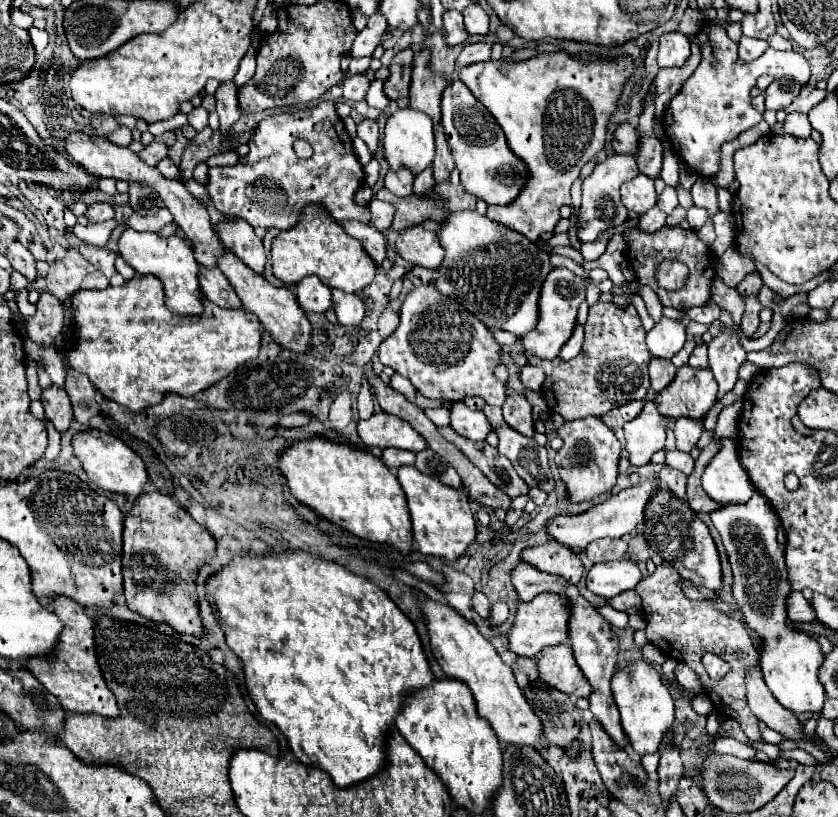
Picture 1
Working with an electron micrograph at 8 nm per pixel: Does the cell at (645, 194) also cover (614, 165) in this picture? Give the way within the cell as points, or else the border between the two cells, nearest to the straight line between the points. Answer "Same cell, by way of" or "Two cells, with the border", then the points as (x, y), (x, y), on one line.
Two cells, with the border (629, 211), (624, 206), (624, 204), (622, 204), (620, 188), (626, 182), (633, 180), (634, 178), (636, 178), (636, 176), (639, 176), (641, 173)

